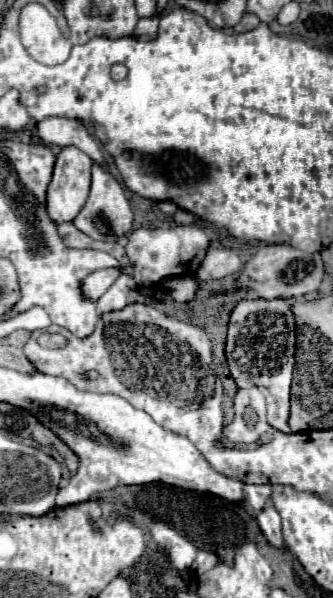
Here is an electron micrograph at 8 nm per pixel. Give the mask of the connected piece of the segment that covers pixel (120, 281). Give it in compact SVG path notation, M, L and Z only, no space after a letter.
M121 273L121 277L117 277L117 281L101 295L101 299L97 301L97 313L105 315L111 311L119 311L127 305L127 293L135 289L135 281L131 275Z

